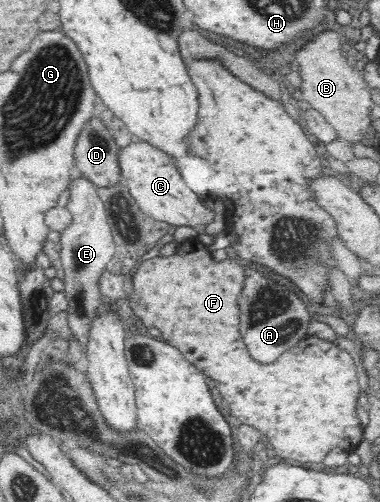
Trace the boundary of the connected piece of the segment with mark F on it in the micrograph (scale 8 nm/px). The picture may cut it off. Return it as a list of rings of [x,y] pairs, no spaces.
[[[188,239],[179,243],[176,253],[162,257],[155,256],[153,258],[144,260],[136,269],[132,272],[132,281],[134,283],[134,293],[130,297],[130,307],[135,314],[140,317],[142,323],[146,327],[156,327],[161,331],[161,336],[164,340],[171,343],[174,347],[178,348],[184,357],[192,362],[198,370],[204,375],[210,377],[216,382],[216,386],[224,398],[228,401],[229,407],[232,410],[236,419],[240,419],[241,425],[247,425],[252,429],[255,429],[261,439],[266,441],[271,449],[271,454],[276,454],[286,465],[293,465],[294,467],[300,467],[300,465],[306,465],[306,463],[320,463],[324,461],[324,458],[330,451],[339,449],[340,451],[352,452],[354,449],[358,449],[360,441],[362,441],[362,435],[364,435],[364,428],[360,423],[360,417],[356,416],[356,409],[358,409],[358,393],[360,389],[360,383],[358,382],[358,369],[354,359],[350,356],[350,353],[344,349],[340,349],[334,342],[320,339],[317,336],[308,336],[292,347],[292,351],[288,353],[282,353],[274,363],[270,365],[262,365],[256,363],[247,354],[245,343],[243,342],[241,333],[239,332],[238,323],[240,323],[240,313],[238,313],[238,299],[242,295],[242,289],[246,286],[246,274],[245,268],[239,264],[239,261],[235,262],[231,258],[226,258],[222,261],[215,261],[211,255],[211,252],[207,250],[207,246],[204,245],[199,239]]]

